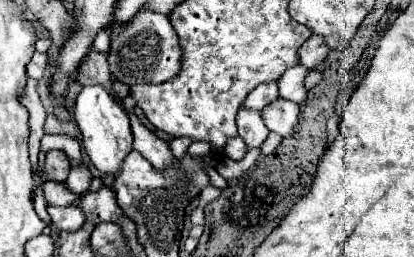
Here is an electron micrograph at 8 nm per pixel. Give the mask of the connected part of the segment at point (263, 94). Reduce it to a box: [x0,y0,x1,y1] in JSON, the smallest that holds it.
[244,82,278,110]

